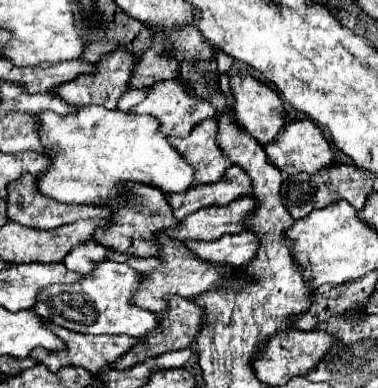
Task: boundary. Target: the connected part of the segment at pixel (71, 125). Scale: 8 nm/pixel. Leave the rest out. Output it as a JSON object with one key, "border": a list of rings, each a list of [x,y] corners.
{"border":[[[82,106],[72,114],[60,116],[54,112],[40,112],[36,118],[40,126],[38,130],[42,130],[40,142],[44,146],[44,154],[54,160],[46,172],[38,176],[36,186],[44,196],[58,202],[100,204],[100,200],[108,200],[112,194],[124,194],[120,188],[122,182],[140,182],[156,186],[164,192],[184,192],[194,180],[194,170],[168,144],[166,136],[160,134],[160,124],[152,116],[134,116],[120,110],[104,110],[104,106]]]}

